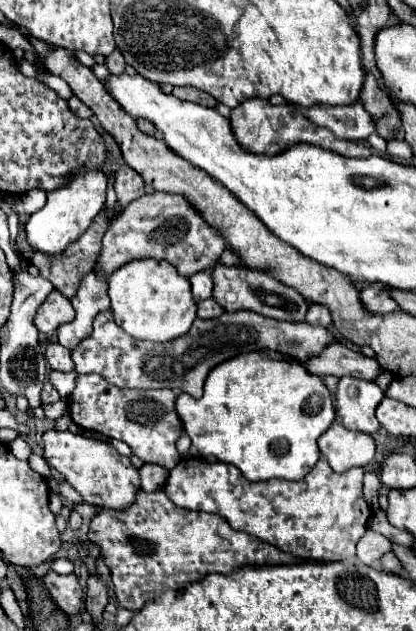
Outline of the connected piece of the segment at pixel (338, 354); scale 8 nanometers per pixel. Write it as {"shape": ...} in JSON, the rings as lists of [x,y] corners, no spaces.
{"shape":[[[344,343],[326,345],[318,355],[306,361],[306,369],[314,371],[320,377],[352,375],[358,379],[374,379],[382,371],[378,361],[368,359],[366,355],[346,347]]]}

